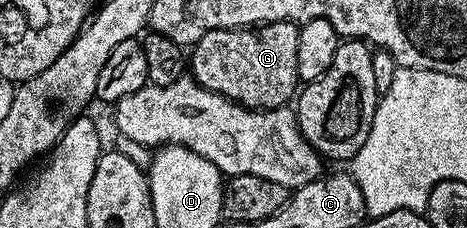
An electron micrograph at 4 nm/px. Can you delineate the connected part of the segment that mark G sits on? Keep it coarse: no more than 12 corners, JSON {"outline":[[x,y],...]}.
{"outline":[[299,26],[212,30],[191,77],[251,110],[298,89]]}

